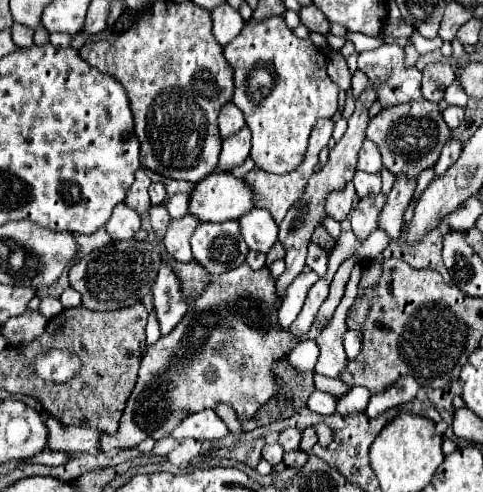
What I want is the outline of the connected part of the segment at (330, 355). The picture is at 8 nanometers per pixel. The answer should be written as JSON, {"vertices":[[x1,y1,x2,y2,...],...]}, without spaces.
{"vertices":[[359,277,349,279,349,283,345,287,345,295,343,295,337,311,333,313,329,325,315,339,315,343,317,343,319,351,321,351,317,367,315,367,315,371,319,375,337,377,347,365,347,355,345,355,345,349,343,349,343,333,347,331,345,313,347,313,347,309,351,307,351,303,357,297,357,283,359,283]]}

